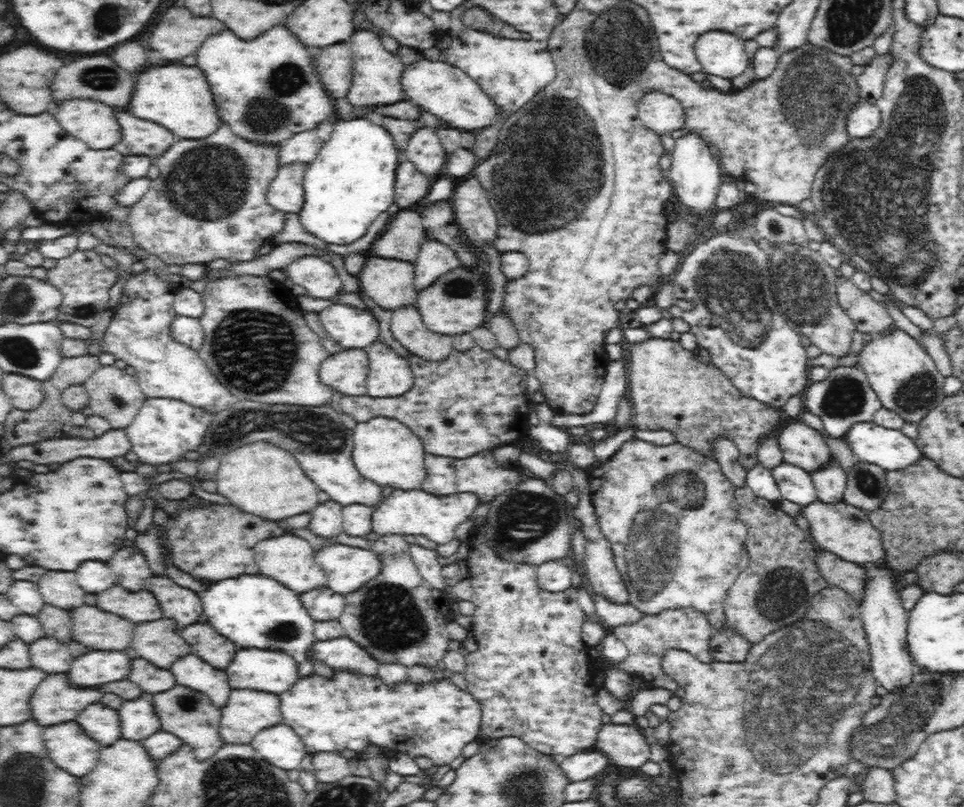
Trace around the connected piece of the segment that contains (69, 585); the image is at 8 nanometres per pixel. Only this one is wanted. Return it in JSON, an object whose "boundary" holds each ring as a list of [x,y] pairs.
{"boundary":[[[46,572],[38,588],[44,600],[58,608],[78,608],[86,602],[86,594],[78,588],[74,572]]]}

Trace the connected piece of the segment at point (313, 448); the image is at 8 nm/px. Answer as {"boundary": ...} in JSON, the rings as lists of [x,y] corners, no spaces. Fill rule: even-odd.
{"boundary":[[[251,400],[238,401],[234,406],[213,415],[203,440],[204,446],[208,448],[208,453],[213,452],[216,456],[228,454],[231,450],[254,443],[268,443],[270,446],[290,452],[302,474],[306,475],[306,478],[310,479],[318,490],[326,492],[330,496],[330,501],[340,503],[342,506],[348,504],[371,506],[382,499],[381,488],[375,486],[374,483],[367,482],[358,474],[351,458],[353,430],[342,423],[340,413],[336,411],[336,408],[334,410],[330,404],[316,408],[302,408],[302,406],[280,406],[280,404],[264,404]]]}

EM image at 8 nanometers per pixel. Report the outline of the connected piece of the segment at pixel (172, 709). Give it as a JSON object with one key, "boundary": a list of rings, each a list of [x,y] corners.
{"boundary":[[[176,686],[168,692],[160,692],[154,694],[152,698],[152,706],[162,722],[160,730],[170,732],[174,736],[178,736],[184,744],[188,744],[192,752],[198,756],[196,760],[206,760],[208,756],[214,756],[215,752],[220,748],[222,739],[218,736],[218,722],[220,718],[220,710],[214,708],[212,704],[208,704],[208,698],[200,692],[194,692],[190,688],[184,686]]]}

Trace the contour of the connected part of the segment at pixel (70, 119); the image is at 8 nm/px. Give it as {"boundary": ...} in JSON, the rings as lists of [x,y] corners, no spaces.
{"boundary":[[[72,98],[72,100],[64,100],[56,104],[51,113],[64,131],[86,143],[90,148],[112,148],[118,142],[118,123],[114,124],[112,108],[108,108],[102,102],[94,102],[90,98]]]}

